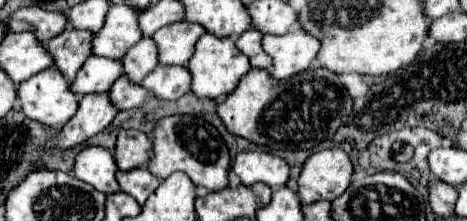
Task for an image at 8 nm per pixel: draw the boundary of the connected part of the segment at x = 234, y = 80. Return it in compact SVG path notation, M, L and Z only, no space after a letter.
M204 33L196 47L194 47L194 55L190 57L190 61L184 65L190 75L192 75L192 83L190 83L190 93L194 93L196 97L208 97L208 99L220 99L226 97L228 93L234 91L234 87L238 85L240 77L244 73L250 71L250 61L246 55L242 55L236 47L234 47L234 39L226 37L226 39L218 39L210 33Z

